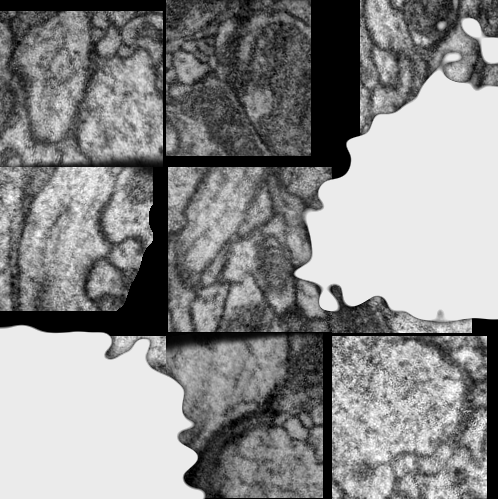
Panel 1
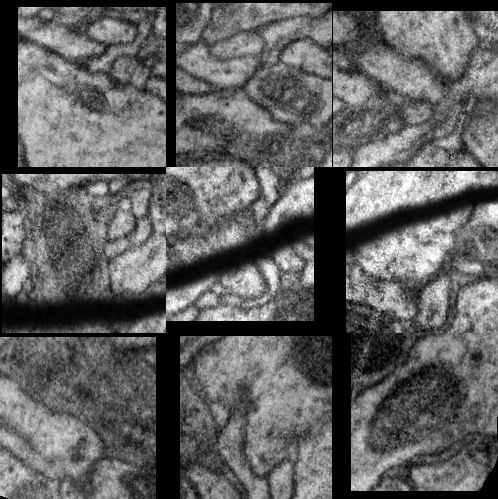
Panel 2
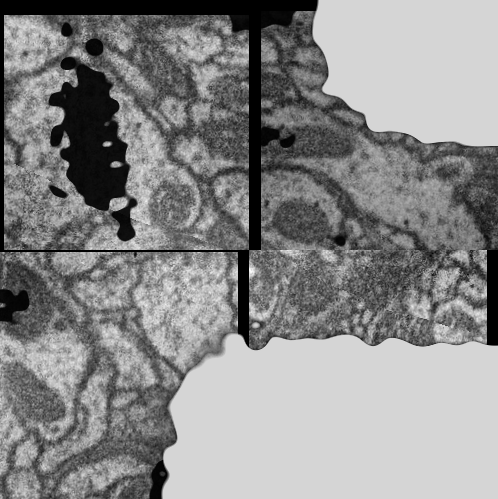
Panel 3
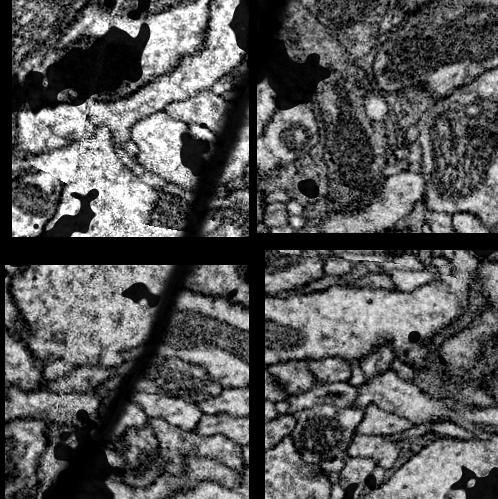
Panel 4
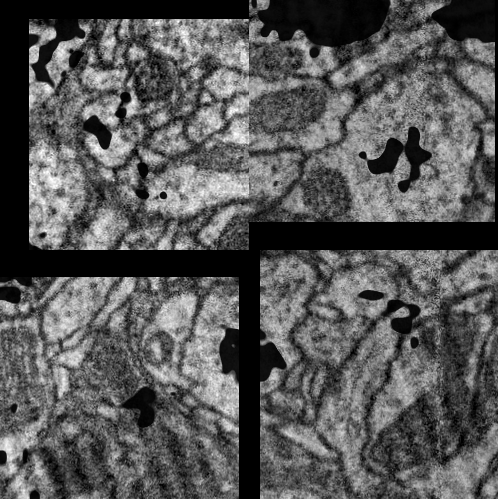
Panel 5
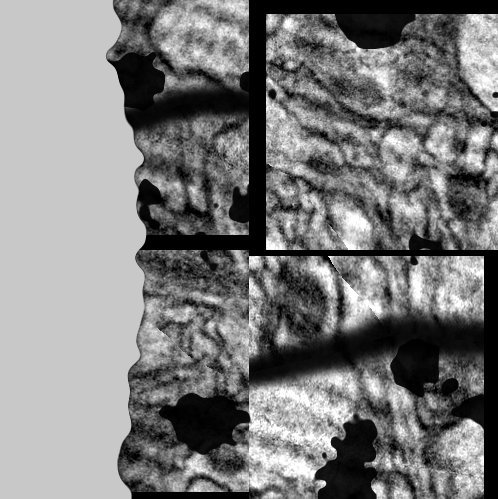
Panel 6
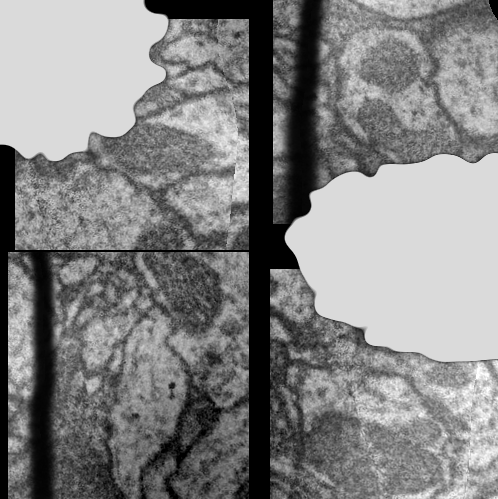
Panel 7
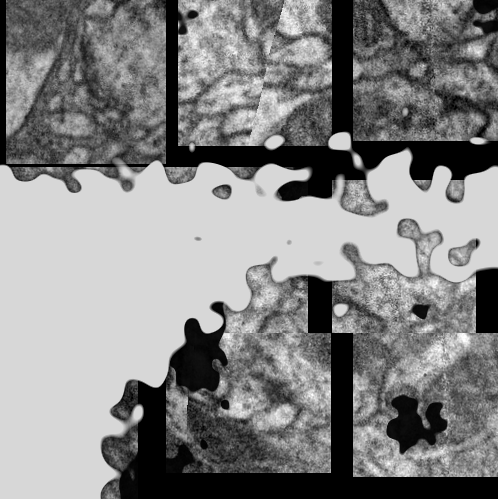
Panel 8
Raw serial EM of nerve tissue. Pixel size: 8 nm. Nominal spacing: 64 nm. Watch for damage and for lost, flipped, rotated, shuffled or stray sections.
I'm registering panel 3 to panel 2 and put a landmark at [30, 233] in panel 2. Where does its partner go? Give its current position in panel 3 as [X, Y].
[422, 280]

